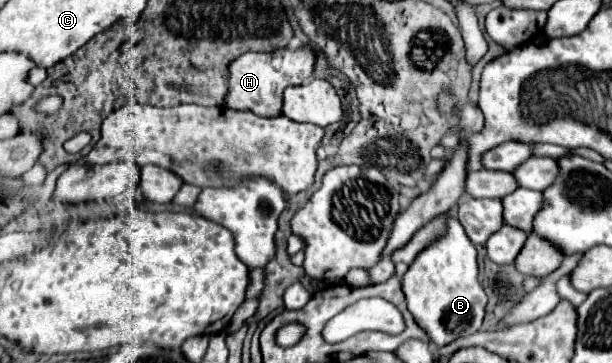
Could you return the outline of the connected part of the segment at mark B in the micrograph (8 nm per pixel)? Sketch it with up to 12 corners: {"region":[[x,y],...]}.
{"region":[[458,218],[402,276],[436,346],[478,332],[486,294]]}

